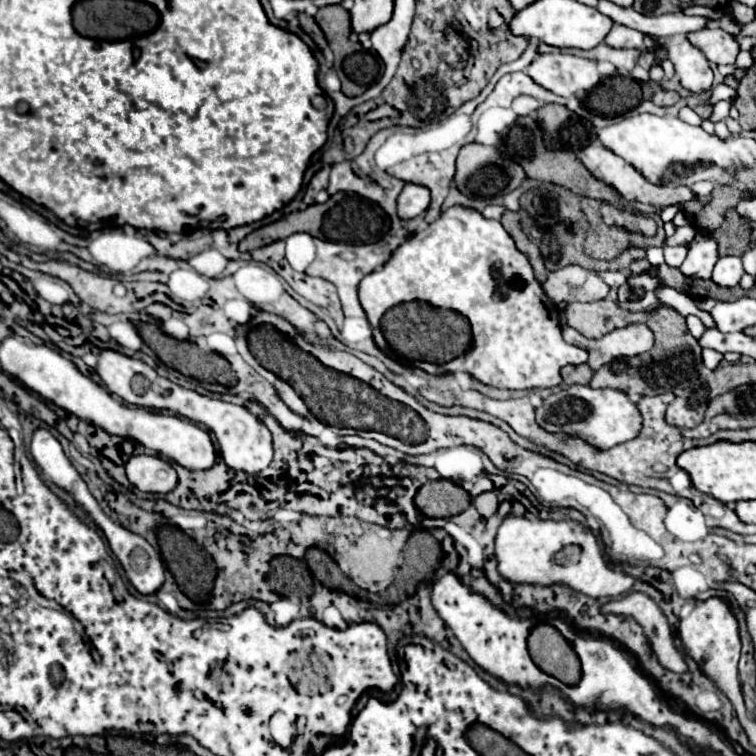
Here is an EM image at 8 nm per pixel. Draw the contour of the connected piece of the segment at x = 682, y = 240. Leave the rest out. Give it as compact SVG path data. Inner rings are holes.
M679 227L675 235L667 241L667 245L687 245L693 239L693 229L691 227Z

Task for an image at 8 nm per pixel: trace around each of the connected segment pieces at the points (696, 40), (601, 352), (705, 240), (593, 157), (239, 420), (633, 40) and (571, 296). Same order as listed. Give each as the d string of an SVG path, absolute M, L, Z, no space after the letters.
M707 27L701 31L689 33L687 39L695 47L699 47L711 63L717 63L717 65L735 65L737 53L741 51L737 39L731 33L717 27Z
M633 323L623 329L615 329L597 341L585 339L571 327L563 327L563 339L571 345L583 347L589 353L589 367L599 369L603 363L617 357L641 355L653 347L653 331L643 323Z
M697 235L689 243L689 253L683 265L679 267L687 277L701 277L711 279L713 265L719 259L719 245L711 235Z
M593 139L591 145L580 149L577 152L577 157L592 175L609 183L611 187L615 187L619 191L619 195L625 197L627 201L641 201L641 203L651 203L657 207L669 207L669 205L679 205L679 203L687 203L687 201L695 199L691 187L685 187L685 185L667 187L667 185L653 185L651 181L645 181L645 177L641 177L641 173L637 173L637 169L633 169L633 165L629 165L625 159L617 157L615 153L609 153L597 139Z
M105 349L99 353L99 363L95 367L101 381L107 385L107 389L121 399L125 399L131 405L151 407L151 409L169 409L173 413L179 413L195 423L203 423L219 441L219 451L225 463L231 469L257 473L263 471L271 459L273 459L273 443L271 443L271 431L259 421L249 409L233 403L225 403L211 395L201 395L197 391L179 387L177 383L161 377L155 369L151 369L147 363L121 355L117 351Z
M613 25L609 35L605 37L605 43L609 47L619 47L619 49L641 49L643 47L643 33L629 29L625 25Z
M567 265L549 273L543 291L553 303L571 303L571 301L599 301L607 299L609 285L597 277L595 271L589 271L581 265Z

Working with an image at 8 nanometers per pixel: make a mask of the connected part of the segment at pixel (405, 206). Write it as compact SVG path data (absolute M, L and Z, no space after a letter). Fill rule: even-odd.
M405 185L399 199L397 199L397 211L399 217L411 219L423 213L429 207L429 189L425 185Z

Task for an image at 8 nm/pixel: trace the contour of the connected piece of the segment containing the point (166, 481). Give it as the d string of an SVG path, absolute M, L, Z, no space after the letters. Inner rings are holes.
M133 455L125 463L129 481L145 493L169 493L177 487L177 471L161 457Z

